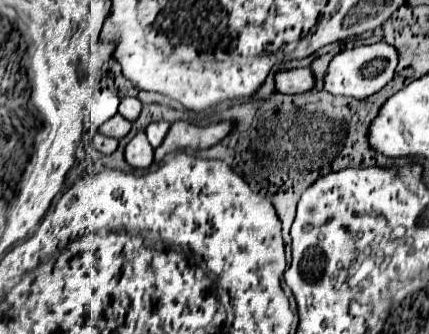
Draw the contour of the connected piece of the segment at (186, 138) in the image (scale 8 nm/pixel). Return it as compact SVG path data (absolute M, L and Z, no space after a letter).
M175 121L161 147L155 149L155 161L161 161L167 153L177 149L209 149L217 145L229 133L229 129L233 129L233 121L219 121L205 127L187 121Z

